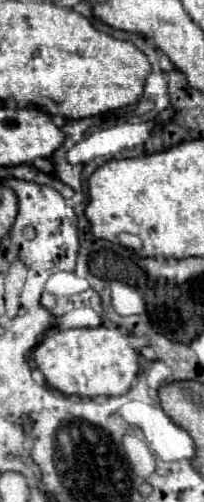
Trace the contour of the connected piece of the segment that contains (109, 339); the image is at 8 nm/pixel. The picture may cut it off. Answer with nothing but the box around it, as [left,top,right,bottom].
[35,327,139,397]

